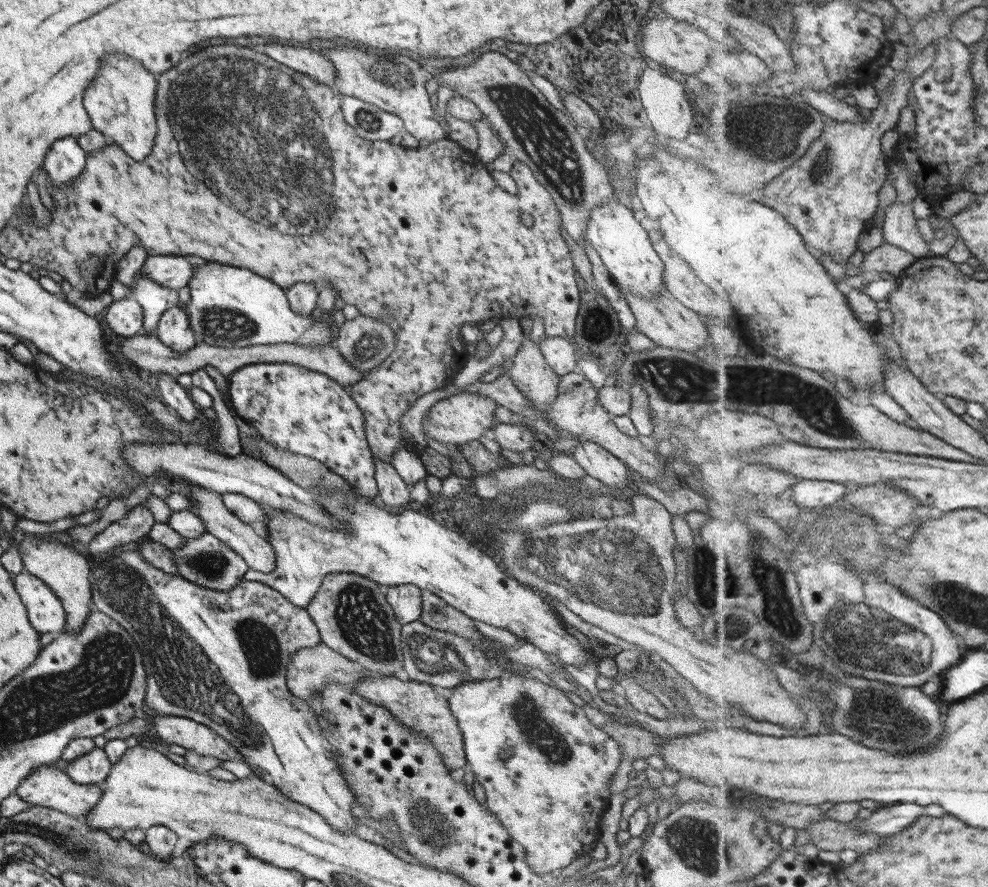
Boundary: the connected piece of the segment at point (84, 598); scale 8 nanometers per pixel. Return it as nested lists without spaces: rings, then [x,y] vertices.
[[[27,535],[17,547],[23,560],[24,571],[44,581],[62,601],[66,615],[63,630],[80,632],[89,618],[90,602],[93,600],[89,580],[91,563],[86,556],[80,555],[78,551],[64,543],[43,541],[39,537],[31,539],[30,535]]]

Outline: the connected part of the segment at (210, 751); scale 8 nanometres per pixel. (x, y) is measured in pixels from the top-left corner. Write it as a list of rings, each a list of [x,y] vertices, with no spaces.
[[[157,715],[153,724],[160,738],[194,750],[202,756],[215,756],[220,760],[234,760],[242,756],[225,738],[195,720],[179,716]]]

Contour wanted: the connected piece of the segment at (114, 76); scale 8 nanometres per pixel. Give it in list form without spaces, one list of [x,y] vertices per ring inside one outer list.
[[[109,54],[106,62],[101,62],[101,70],[92,79],[83,96],[83,105],[93,129],[120,146],[136,162],[142,162],[153,151],[157,135],[157,86],[157,76],[146,70],[137,60],[128,58],[125,54]]]

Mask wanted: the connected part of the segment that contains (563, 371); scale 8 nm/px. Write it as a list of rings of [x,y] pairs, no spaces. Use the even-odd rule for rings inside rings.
[[[548,337],[539,346],[544,361],[560,377],[577,372],[578,353],[571,339]]]

